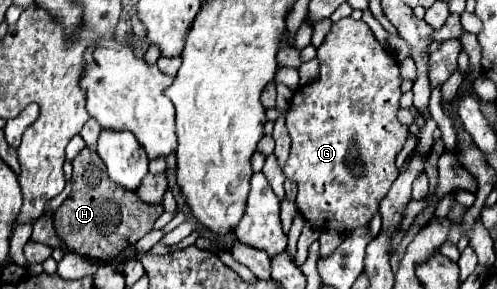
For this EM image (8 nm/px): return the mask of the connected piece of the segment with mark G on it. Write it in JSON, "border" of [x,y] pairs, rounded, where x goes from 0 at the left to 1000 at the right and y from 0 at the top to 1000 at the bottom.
{"border":[[[686,62],[674,76],[638,166],[642,263],[594,311],[581,388],[577,450],[586,471],[581,554],[569,574],[569,602],[598,630],[598,720],[618,768],[646,796],[678,796],[702,810],[710,789],[730,789],[759,740],[759,706],[787,651],[803,588],[795,547],[819,484],[819,436],[799,415],[807,339],[807,256],[795,194],[751,125],[746,97],[730,69]]]}

